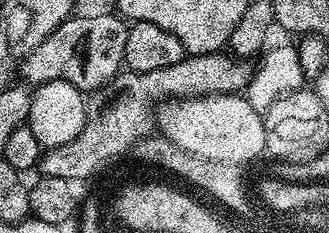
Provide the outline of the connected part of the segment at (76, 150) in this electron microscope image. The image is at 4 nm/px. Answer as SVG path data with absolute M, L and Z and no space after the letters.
M229 52L191 54L184 57L179 63L172 64L171 67L146 73L119 72L107 86L102 87L93 95L94 102L92 98L92 105L87 109L86 123L80 136L76 136L76 140L63 146L51 146L43 153L40 159L41 173L47 178L60 176L72 183L77 183L78 178L90 178L93 174L100 173L109 162L116 161L121 154L126 154L129 150L131 153L137 147L139 140L147 137L155 129L156 107L163 100L197 98L207 94L236 94L245 91L254 72L255 67L249 61Z

